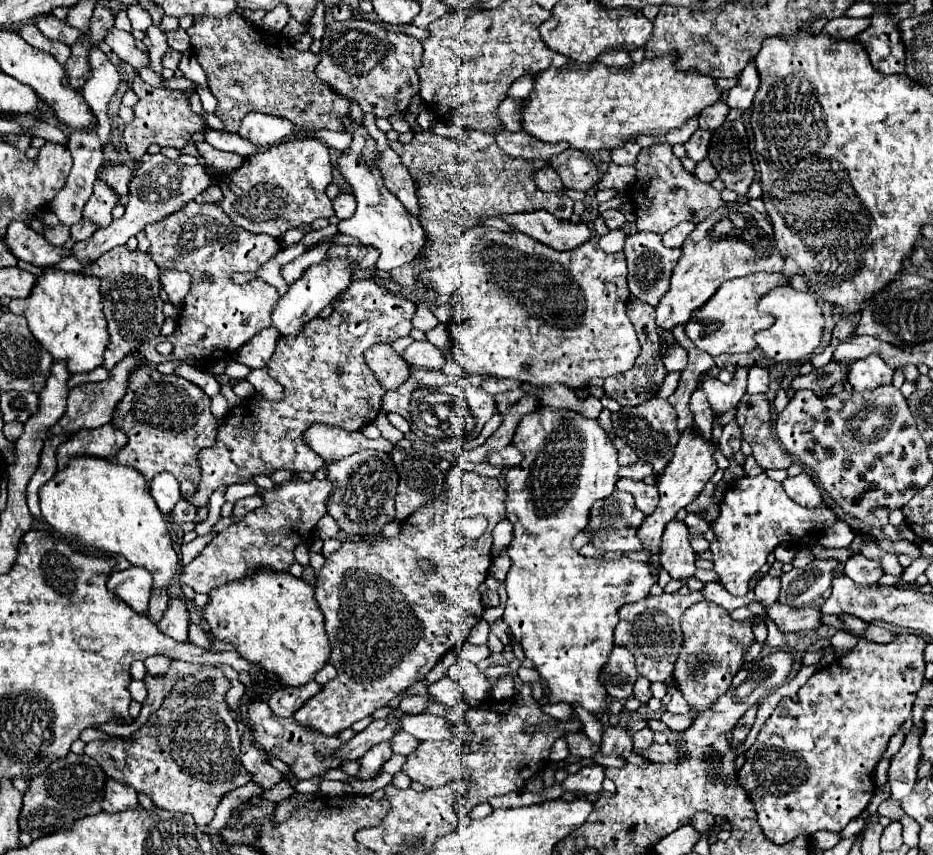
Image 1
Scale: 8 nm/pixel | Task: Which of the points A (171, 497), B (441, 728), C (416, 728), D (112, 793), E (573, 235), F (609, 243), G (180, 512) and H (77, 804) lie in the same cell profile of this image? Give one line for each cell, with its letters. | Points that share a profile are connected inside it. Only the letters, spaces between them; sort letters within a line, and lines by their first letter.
A
B C
D
E
F
G
H

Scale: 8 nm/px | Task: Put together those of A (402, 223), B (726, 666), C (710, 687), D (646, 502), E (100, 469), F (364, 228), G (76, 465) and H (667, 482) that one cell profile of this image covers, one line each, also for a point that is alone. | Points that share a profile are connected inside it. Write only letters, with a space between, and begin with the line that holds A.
A F
B C
D
E G
H

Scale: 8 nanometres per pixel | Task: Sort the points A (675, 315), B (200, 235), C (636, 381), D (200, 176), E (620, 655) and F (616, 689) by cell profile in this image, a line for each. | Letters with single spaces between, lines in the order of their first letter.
A
B
C
D
E F

